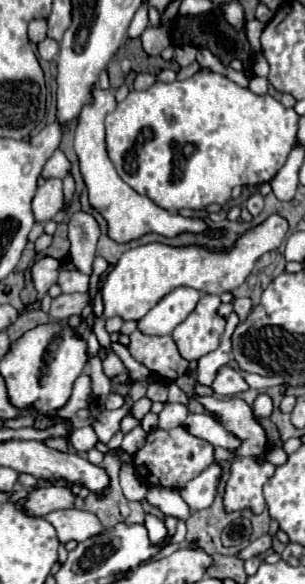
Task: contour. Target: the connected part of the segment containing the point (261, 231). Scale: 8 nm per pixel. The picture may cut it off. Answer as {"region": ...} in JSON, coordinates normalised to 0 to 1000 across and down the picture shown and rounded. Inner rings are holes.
{"region":[[[889,366],[869,380],[816,390],[797,397],[757,428],[685,428],[659,418],[620,421],[554,421],[528,414],[489,414],[475,421],[449,421],[416,428],[390,449],[377,452],[370,466],[351,473],[331,510],[344,521],[338,545],[397,541],[403,548],[456,548],[469,545],[548,500],[587,490],[626,490],[659,503],[711,503],[757,500],[784,493],[810,473],[823,469],[836,449],[889,428],[908,428],[948,394],[948,380],[915,370]]]}

